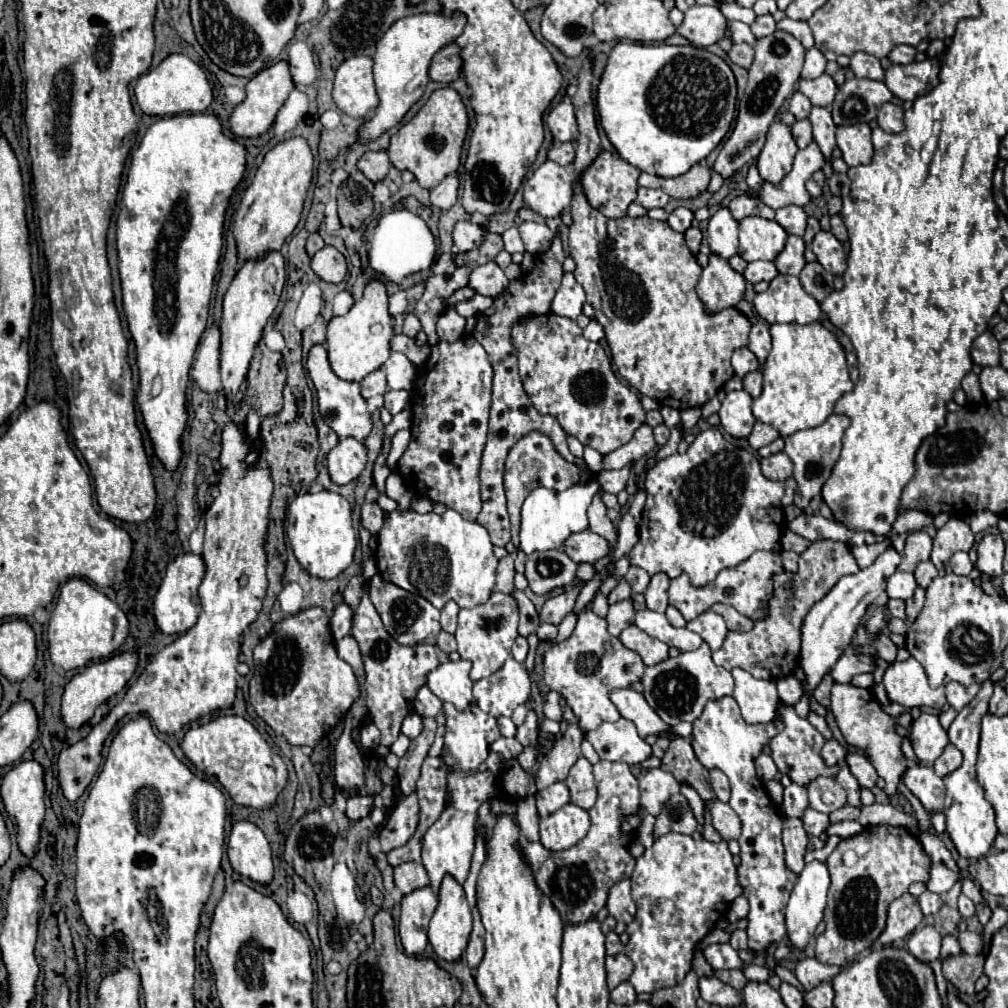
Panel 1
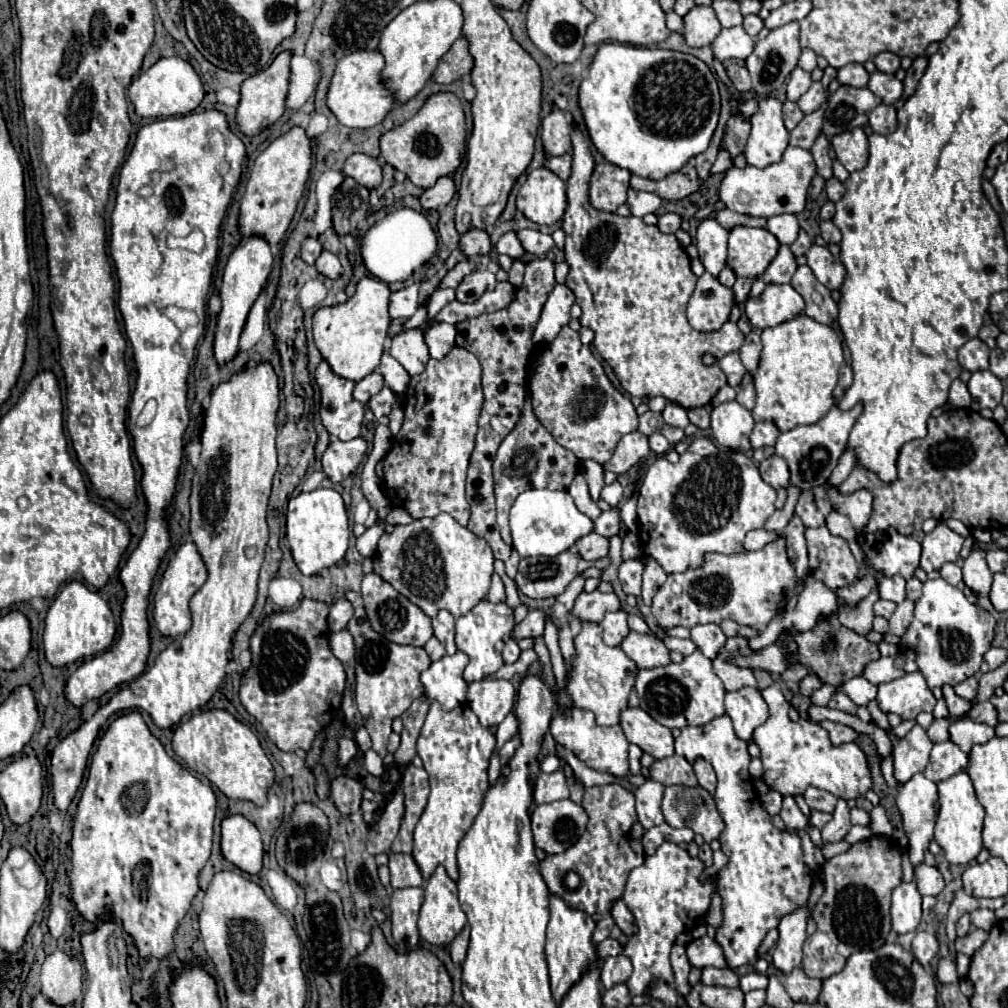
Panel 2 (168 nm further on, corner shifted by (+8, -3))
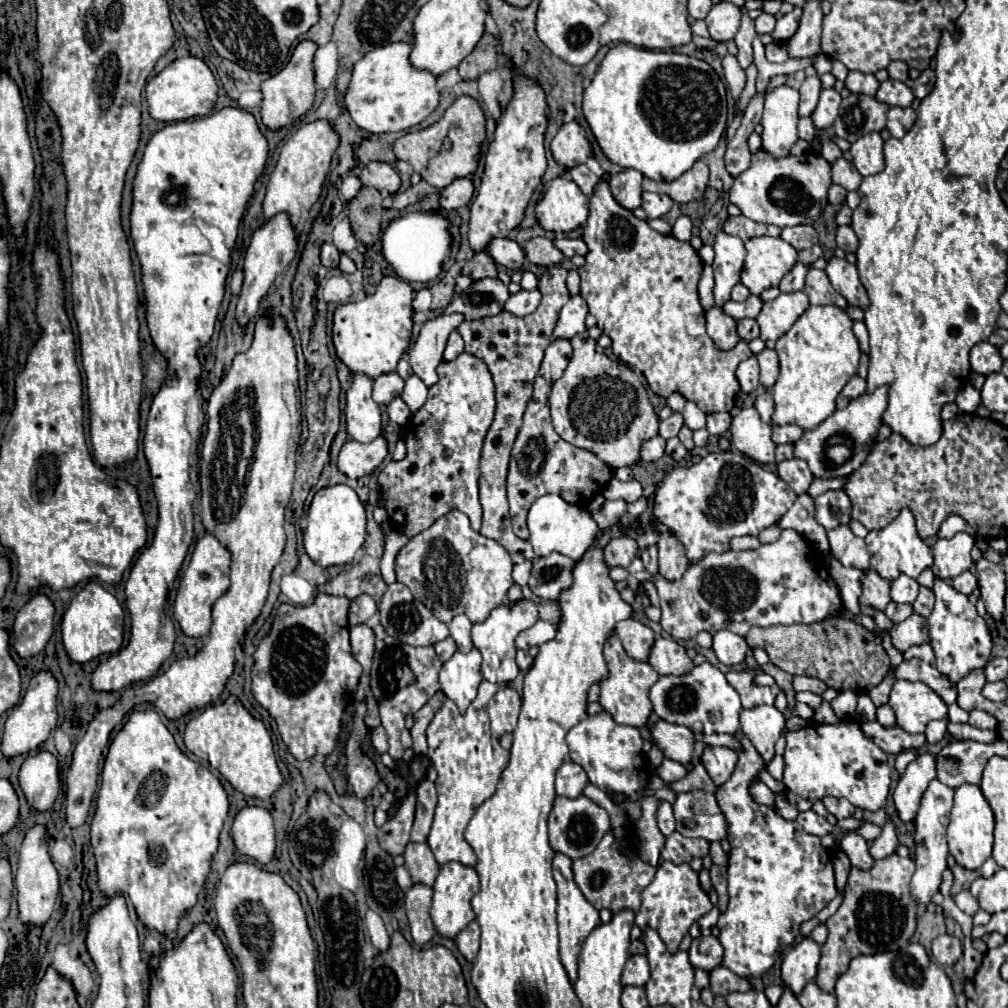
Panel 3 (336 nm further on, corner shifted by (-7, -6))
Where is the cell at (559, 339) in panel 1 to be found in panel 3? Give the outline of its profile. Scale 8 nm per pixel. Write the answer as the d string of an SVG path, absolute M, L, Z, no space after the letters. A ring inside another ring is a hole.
M586 332L576 334L570 340L570 344L574 348L570 364L564 370L564 376L554 382L550 398L548 398L554 430L566 442L600 456L600 460L604 460L604 464L608 464L612 470L636 464L640 458L640 444L658 434L658 416L648 400L648 394L640 378L626 364L610 360L604 352L600 352L596 340L592 340Z

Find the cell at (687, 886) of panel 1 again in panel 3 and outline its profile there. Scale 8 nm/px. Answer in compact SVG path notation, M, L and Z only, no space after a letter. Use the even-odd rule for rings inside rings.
M662 862L656 870L654 880L642 892L642 908L636 914L636 924L640 928L650 926L650 928L658 930L668 952L676 954L678 946L680 946L682 938L688 934L690 926L694 922L698 922L710 910L712 910L712 902L710 902L708 894L702 890L698 874L690 868L690 864L688 862L682 862L682 864Z

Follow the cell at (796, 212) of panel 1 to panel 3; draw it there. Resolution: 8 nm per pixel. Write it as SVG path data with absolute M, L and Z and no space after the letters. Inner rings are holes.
M798 224L798 226L792 226L792 228L784 228L782 238L788 244L792 244L796 250L810 248L818 242L818 234L810 224Z

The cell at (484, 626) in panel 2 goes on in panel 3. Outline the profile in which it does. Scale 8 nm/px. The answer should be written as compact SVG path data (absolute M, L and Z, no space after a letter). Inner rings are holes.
M520 600L514 604L514 608L508 608L508 606L498 606L490 612L490 616L480 622L480 624L474 624L472 628L472 642L474 646L480 650L482 654L482 676L488 680L488 682L512 682L516 676L518 676L518 666L516 666L516 646L514 646L514 638L534 626L538 620L538 608L534 602L530 600Z

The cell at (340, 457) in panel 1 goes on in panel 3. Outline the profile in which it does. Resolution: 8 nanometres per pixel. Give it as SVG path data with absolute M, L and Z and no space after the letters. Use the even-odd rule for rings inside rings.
M378 436L370 444L348 440L338 456L338 470L348 478L362 478L376 470L388 454L388 444Z

